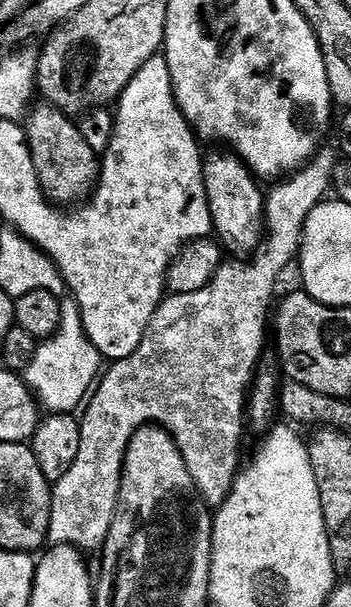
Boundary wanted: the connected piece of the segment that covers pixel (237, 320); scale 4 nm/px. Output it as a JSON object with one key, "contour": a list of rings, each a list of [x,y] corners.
{"contour":[[[314,164],[271,186],[272,193],[270,189],[266,197],[266,242],[262,251],[251,259],[232,259],[232,262],[229,260],[221,264],[214,279],[206,283],[202,291],[165,296],[146,326],[138,348],[126,359],[115,362],[112,370],[99,378],[94,392],[87,398],[88,410],[84,417],[79,418],[82,443],[78,447],[78,459],[74,459],[74,467],[70,467],[70,471],[66,471],[66,475],[52,485],[49,542],[74,545],[84,551],[88,548],[99,550],[103,546],[118,507],[118,491],[128,444],[136,430],[147,423],[155,423],[175,437],[205,502],[223,503],[228,498],[241,468],[240,440],[244,437],[246,426],[246,400],[264,345],[264,327],[270,321],[268,307],[272,292],[284,268],[297,260],[300,235],[310,211],[325,200],[327,193],[324,192],[330,189],[330,169],[328,173],[326,166]]]}

